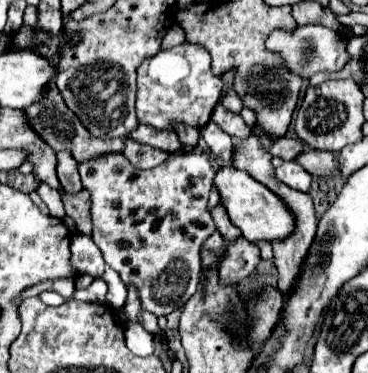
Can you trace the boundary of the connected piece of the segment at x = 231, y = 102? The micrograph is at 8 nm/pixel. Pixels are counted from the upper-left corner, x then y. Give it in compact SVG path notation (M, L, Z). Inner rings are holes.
M224 93L222 97L220 97L220 105L224 107L224 109L230 109L232 113L240 113L242 111L242 101L240 101L240 97L236 95L236 93Z

